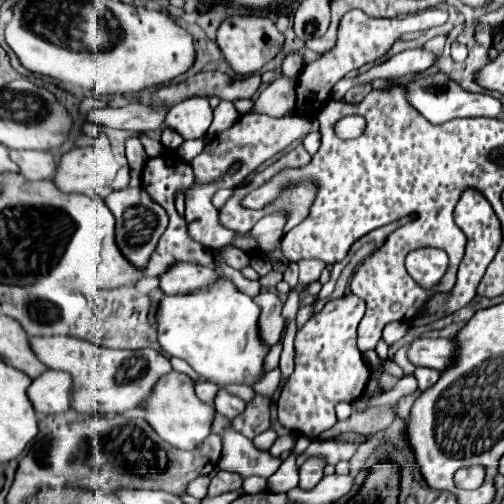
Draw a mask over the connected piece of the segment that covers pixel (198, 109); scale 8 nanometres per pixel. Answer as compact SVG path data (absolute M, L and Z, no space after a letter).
M188 98L174 106L166 116L166 126L188 138L202 138L212 124L212 108L206 98Z

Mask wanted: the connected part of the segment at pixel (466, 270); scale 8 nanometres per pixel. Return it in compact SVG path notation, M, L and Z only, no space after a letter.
M468 188L462 192L458 204L454 210L454 221L457 226L466 234L468 244L466 244L466 254L460 262L460 276L456 286L450 292L434 292L428 298L428 304L424 306L424 310L420 310L410 324L430 324L436 318L444 318L456 310L460 310L462 306L466 306L474 296L476 296L476 288L488 268L488 264L492 262L494 254L496 254L496 246L500 246L502 240L502 228L500 228L500 220L492 208L492 204L486 200L486 196L476 190L476 188Z

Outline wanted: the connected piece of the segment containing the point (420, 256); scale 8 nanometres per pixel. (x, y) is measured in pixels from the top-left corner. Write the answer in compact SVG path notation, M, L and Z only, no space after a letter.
M430 248L412 250L406 256L406 270L426 290L438 286L444 276L444 272L438 272L438 256L432 256Z

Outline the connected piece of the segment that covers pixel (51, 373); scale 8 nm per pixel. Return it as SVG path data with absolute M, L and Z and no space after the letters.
M46 370L34 378L28 392L38 414L62 414L72 408L72 376L58 370Z

